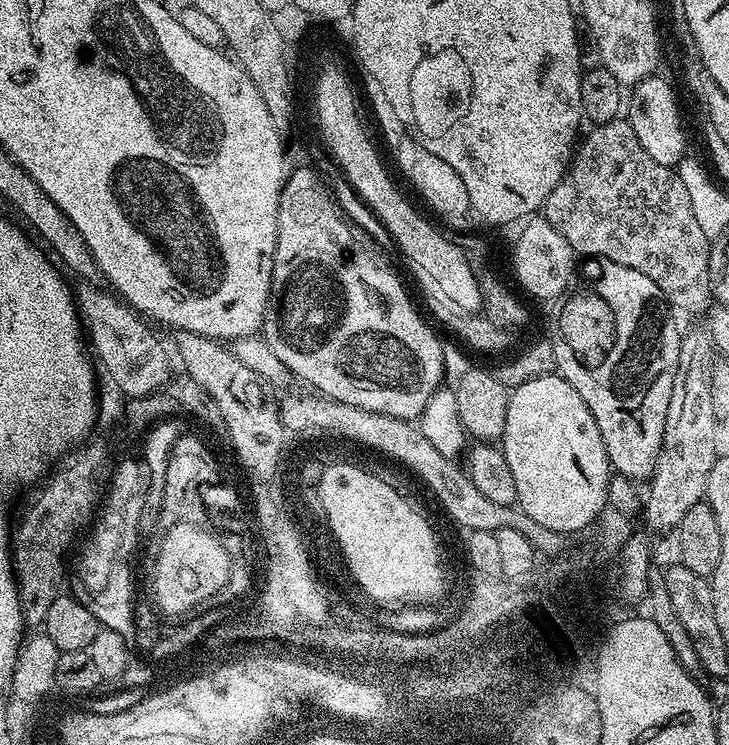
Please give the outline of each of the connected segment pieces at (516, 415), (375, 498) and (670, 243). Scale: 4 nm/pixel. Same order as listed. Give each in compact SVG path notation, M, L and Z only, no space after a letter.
M559 374L530 378L522 386L511 389L506 410L506 426L502 437L502 451L514 474L516 504L535 522L563 534L580 532L593 523L608 500L608 472L610 465L602 434L578 390Z
M332 462L324 469L319 486L319 498L322 506L332 516L334 534L342 534L342 550L348 552L351 568L356 568L359 584L372 592L373 598L380 600L417 600L432 606L438 598L436 591L445 589L440 580L441 568L438 566L437 553L434 550L432 532L428 530L420 516L416 516L415 503L407 500L396 488L391 488L384 480L379 480L372 472L359 468L356 464L337 464Z
M616 117L606 123L591 127L588 136L581 139L581 142L575 149L573 159L569 165L569 170L564 173L558 185L550 192L550 196L545 202L542 209L543 217L550 222L552 226L569 242L573 253L586 258L608 259L617 262L618 265L628 266L638 273L644 274L646 278L650 278L652 282L659 288L659 292L664 296L665 300L673 309L690 311L693 314L699 312L700 309L710 303L710 291L708 282L708 267L710 266L710 238L702 230L698 220L694 215L693 206L690 201L690 194L687 193L686 186L682 183L679 171L673 168L662 166L661 163L654 161L646 150L642 149L642 142L634 132L634 128L630 126L627 119Z

